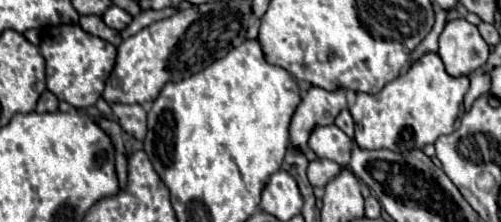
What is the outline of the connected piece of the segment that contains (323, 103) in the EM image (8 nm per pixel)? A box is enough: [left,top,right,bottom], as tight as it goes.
[290,87,346,151]

